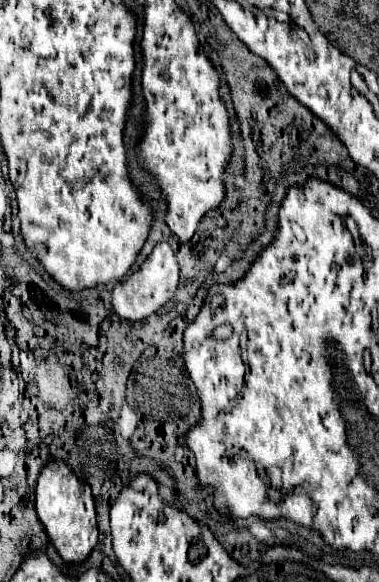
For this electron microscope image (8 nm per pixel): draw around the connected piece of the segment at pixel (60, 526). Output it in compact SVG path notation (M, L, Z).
M50 460L36 484L36 512L48 540L64 564L82 564L98 544L98 524L90 488L82 484L62 460Z

